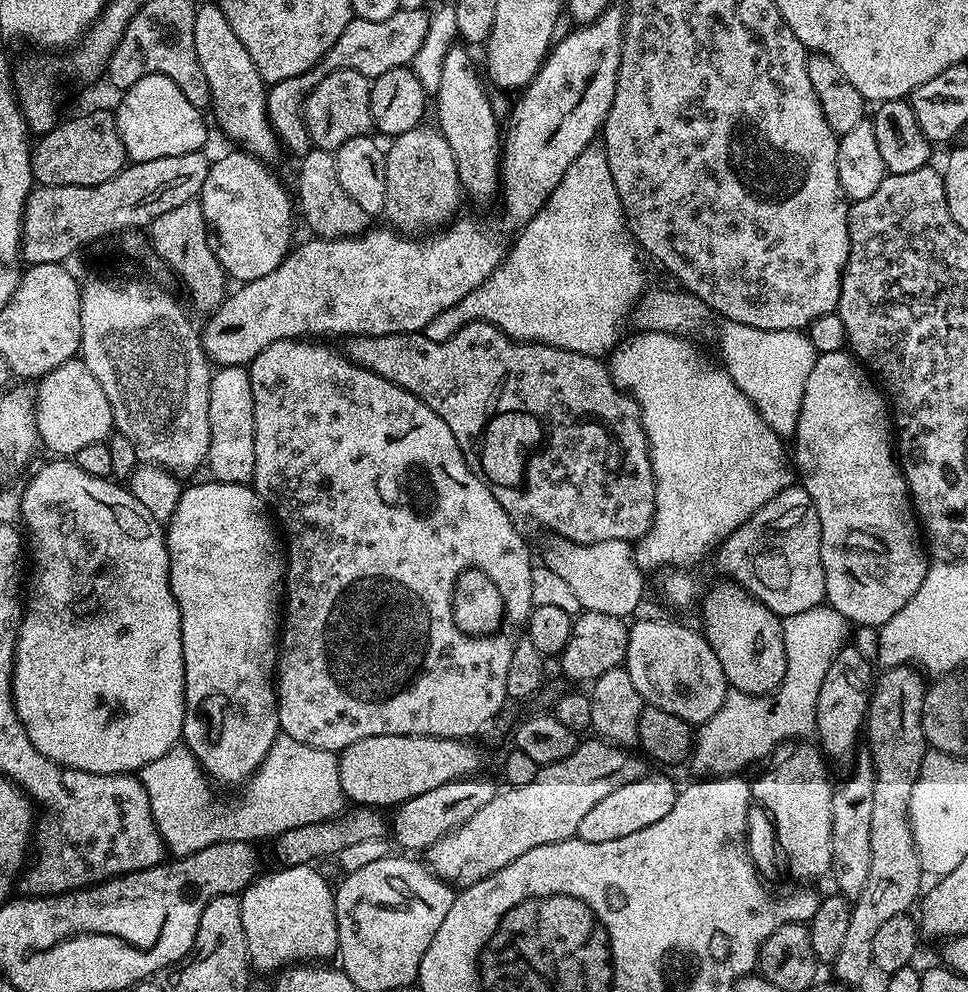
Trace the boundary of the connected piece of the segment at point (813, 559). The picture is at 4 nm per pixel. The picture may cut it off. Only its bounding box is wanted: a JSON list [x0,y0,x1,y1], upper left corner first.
[715,486,825,616]

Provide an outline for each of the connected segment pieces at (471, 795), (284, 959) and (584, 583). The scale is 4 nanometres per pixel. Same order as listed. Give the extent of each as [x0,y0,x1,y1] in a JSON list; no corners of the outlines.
[[390,774,498,854],[238,864,338,973],[544,538,646,618]]

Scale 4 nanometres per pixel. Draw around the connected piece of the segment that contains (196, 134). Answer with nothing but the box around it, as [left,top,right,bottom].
[114,74,208,162]

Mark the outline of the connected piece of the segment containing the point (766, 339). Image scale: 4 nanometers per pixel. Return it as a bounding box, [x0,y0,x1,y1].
[720,320,818,438]

